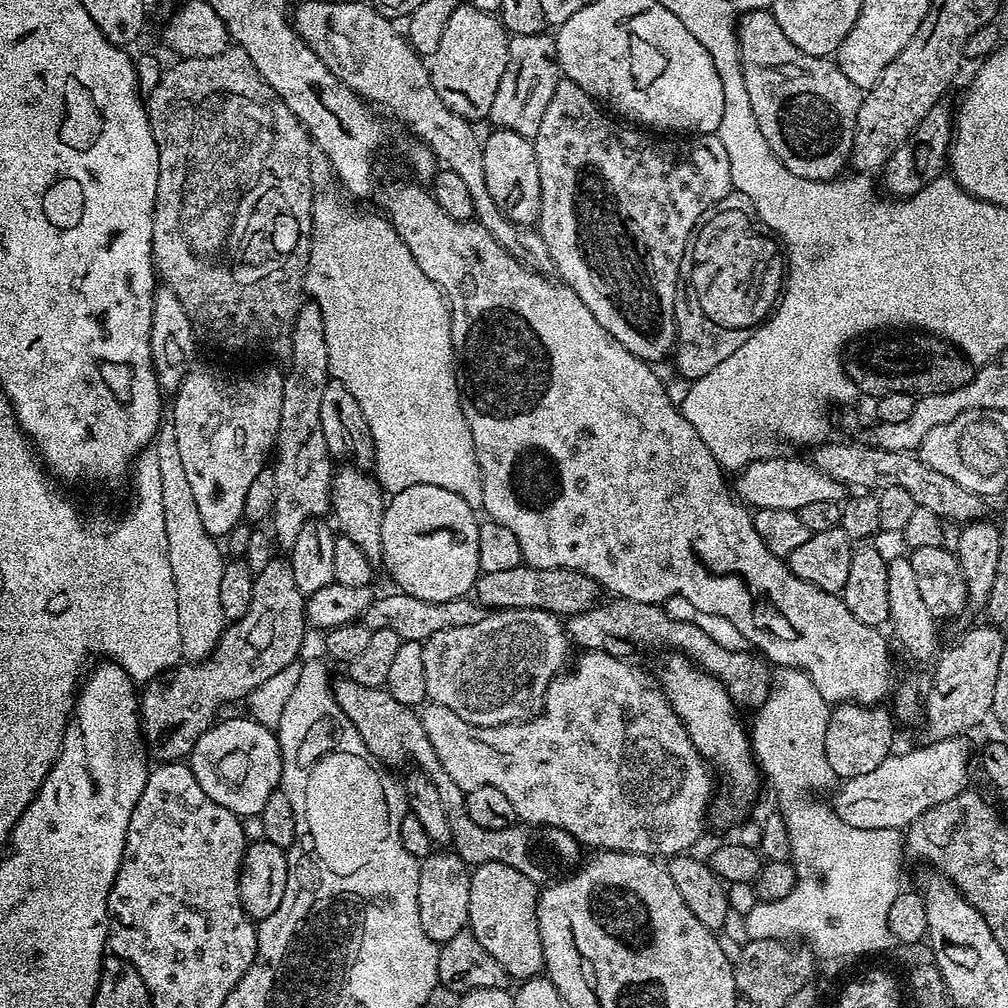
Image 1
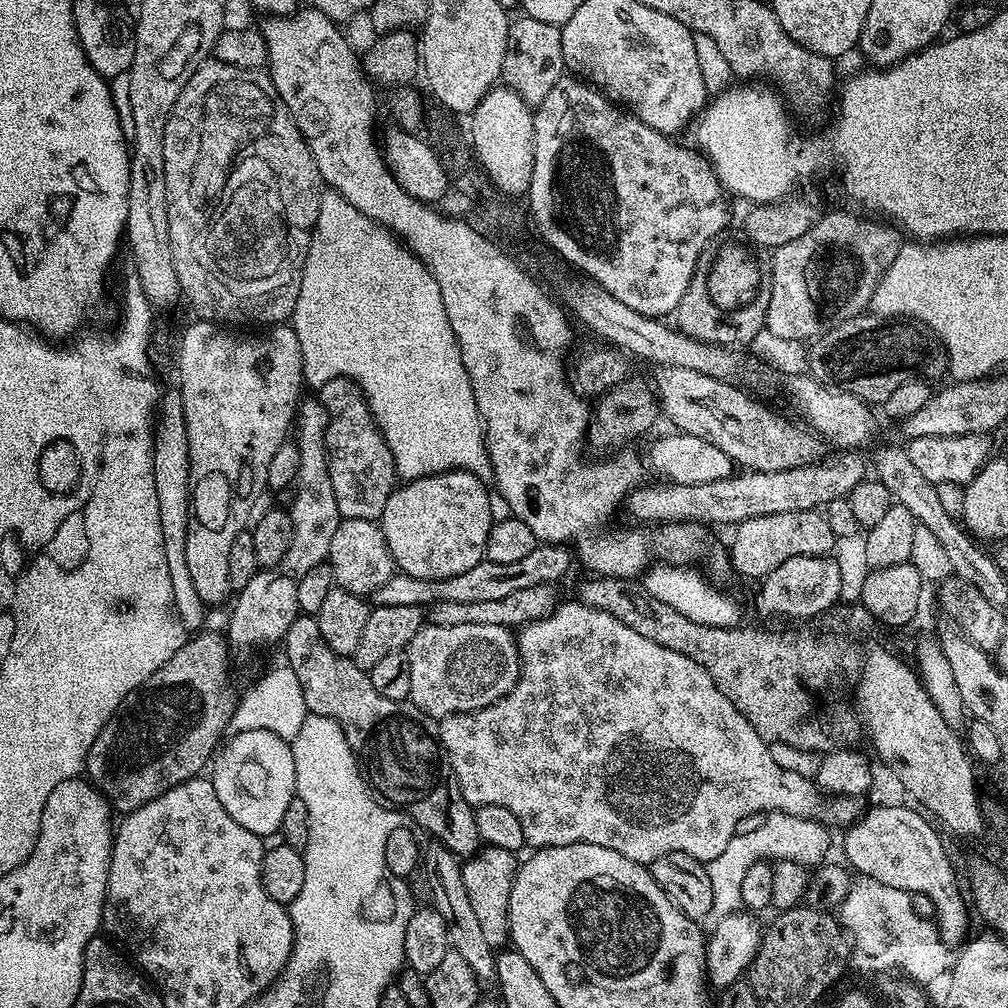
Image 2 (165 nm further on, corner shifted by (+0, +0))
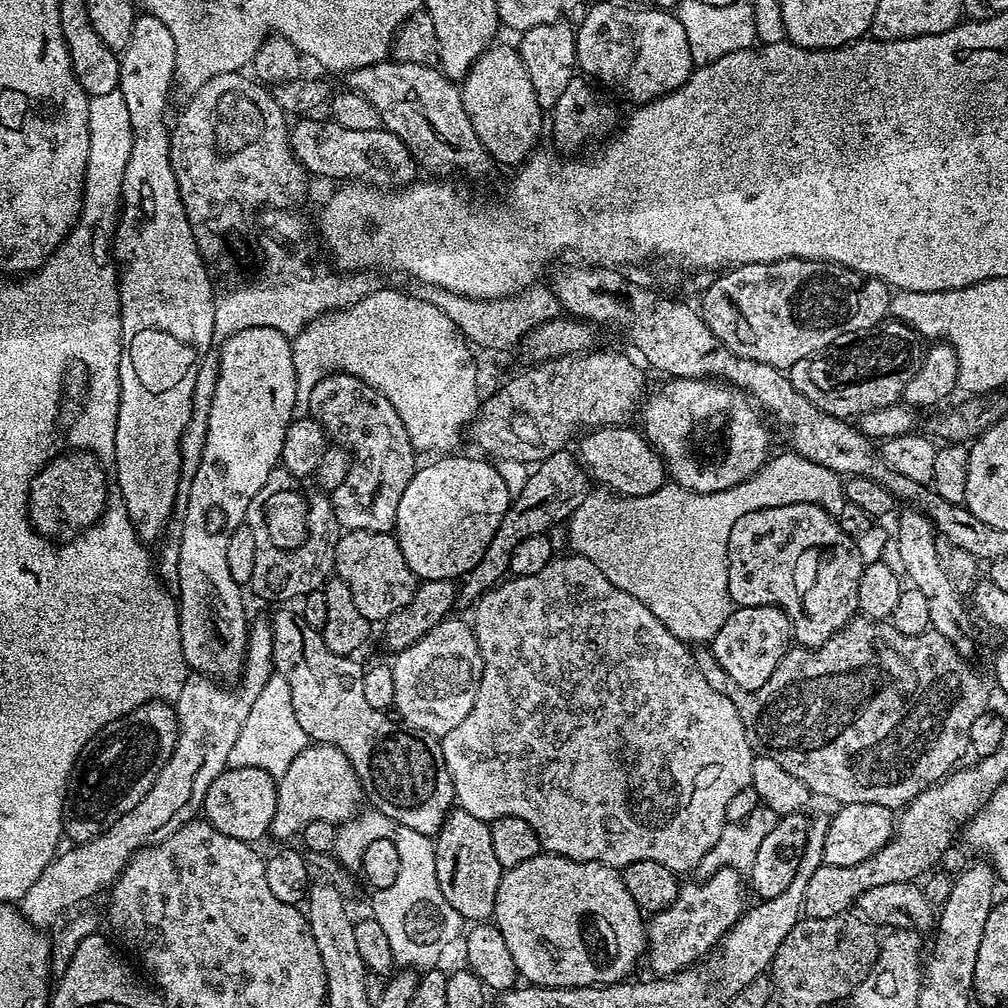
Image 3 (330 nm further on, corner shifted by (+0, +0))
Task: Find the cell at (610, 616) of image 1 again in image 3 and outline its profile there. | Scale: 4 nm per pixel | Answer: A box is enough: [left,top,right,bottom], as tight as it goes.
[694,615,989,810]

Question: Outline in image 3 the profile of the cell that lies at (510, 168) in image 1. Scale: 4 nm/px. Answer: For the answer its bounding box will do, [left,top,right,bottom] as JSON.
[460,43,546,166]

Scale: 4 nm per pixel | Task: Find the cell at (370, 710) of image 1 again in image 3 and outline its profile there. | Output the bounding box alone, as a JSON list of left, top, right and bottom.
[270,606,456,837]

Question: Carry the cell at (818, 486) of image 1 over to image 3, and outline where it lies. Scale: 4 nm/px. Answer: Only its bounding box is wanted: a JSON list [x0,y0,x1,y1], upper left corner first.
[578,426,666,497]

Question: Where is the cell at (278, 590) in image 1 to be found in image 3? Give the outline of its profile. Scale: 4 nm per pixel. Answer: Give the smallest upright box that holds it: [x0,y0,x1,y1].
[63,700,179,845]

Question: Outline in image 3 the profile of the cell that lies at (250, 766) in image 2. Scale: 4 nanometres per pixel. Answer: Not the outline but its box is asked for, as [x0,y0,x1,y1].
[202,766,276,842]

